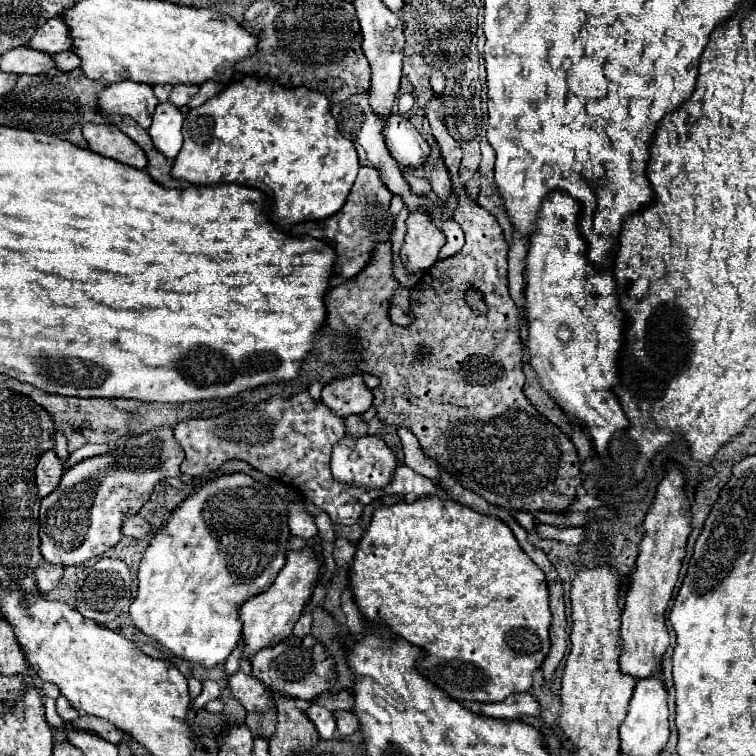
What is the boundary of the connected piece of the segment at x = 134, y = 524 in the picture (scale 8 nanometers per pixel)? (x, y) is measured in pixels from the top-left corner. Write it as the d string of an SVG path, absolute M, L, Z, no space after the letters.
M138 513L136 515L128 515L128 519L124 519L124 535L126 537L136 537L136 539L144 539L146 535L154 533L156 529L152 529L148 525L146 519L142 519Z

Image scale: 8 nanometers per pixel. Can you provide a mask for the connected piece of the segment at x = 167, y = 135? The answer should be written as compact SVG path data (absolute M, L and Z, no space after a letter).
M172 101L158 103L154 111L154 121L148 133L156 149L168 159L174 159L182 147L182 141L184 141L182 121L184 121L184 115Z

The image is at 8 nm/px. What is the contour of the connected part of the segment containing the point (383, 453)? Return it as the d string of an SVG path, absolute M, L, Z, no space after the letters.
M344 435L344 439L340 439L336 447L332 447L332 475L348 485L380 489L388 485L388 481L392 479L394 467L396 467L396 455L380 437L374 435L366 435L366 437Z

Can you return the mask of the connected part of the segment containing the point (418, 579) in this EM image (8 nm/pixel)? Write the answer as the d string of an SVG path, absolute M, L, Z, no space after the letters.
M426 495L416 499L414 503L400 501L390 507L376 509L370 521L368 531L358 543L352 567L350 567L350 589L352 599L358 605L362 617L370 621L372 625L384 625L390 627L390 631L396 637L402 637L404 641L416 645L422 651L422 657L416 663L416 669L420 675L424 675L430 683L434 683L438 689L446 691L448 697L456 701L480 701L480 703L496 703L504 701L512 693L522 693L532 687L532 671L538 669L550 649L550 607L548 607L548 587L546 577L540 571L536 563L530 561L530 557L520 549L516 537L512 535L510 527L504 525L496 515L478 513L466 505L460 505L444 495Z

